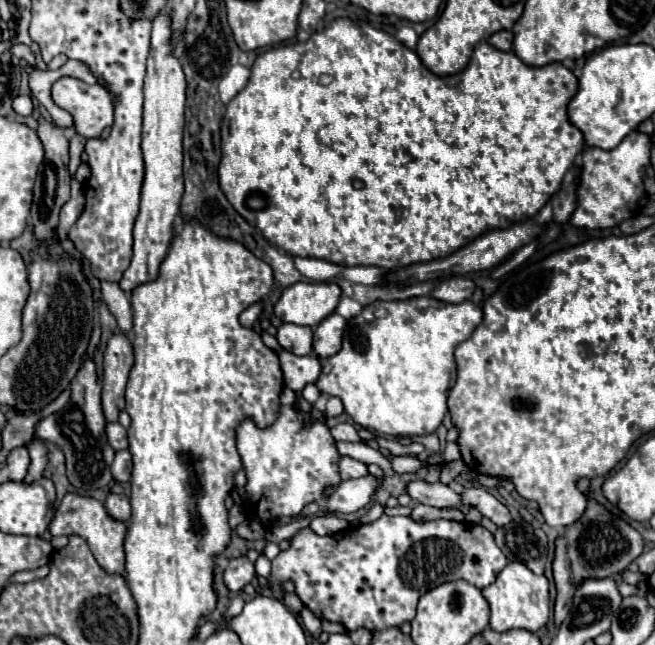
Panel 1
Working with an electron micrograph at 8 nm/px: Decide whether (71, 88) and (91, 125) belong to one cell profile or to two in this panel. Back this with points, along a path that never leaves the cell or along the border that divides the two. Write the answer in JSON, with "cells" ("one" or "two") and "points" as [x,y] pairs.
{"cells":"one","points":[[87,112]]}

